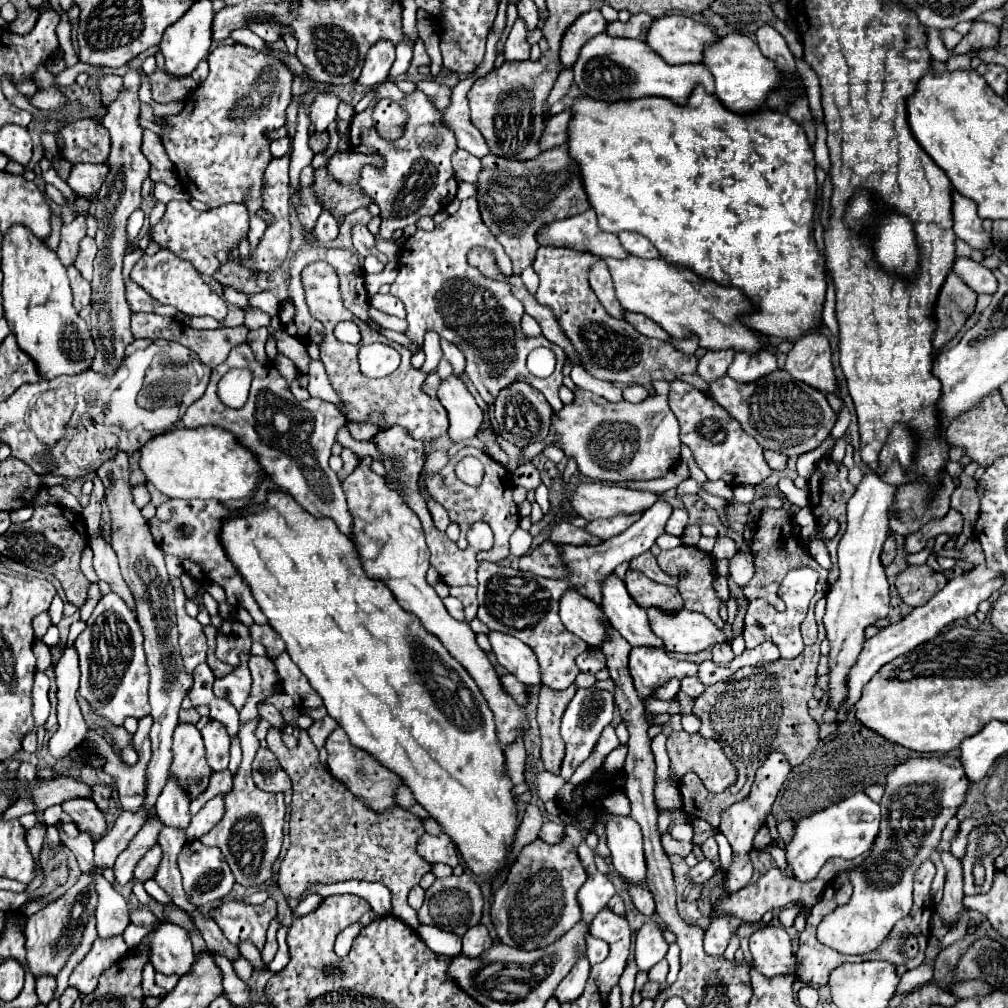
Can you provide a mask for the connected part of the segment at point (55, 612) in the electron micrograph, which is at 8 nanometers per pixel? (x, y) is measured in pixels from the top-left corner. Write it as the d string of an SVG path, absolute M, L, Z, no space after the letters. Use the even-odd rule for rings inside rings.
M56 594L56 598L52 600L52 604L50 604L50 616L52 616L52 624L58 624L60 620L62 620L62 612L64 612L64 602L62 602L62 598Z

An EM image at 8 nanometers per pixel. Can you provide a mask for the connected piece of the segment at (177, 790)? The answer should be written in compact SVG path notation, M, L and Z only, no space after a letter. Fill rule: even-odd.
M170 774L170 778L168 778L164 790L162 790L162 794L158 796L156 814L160 814L160 820L166 826L186 828L190 824L188 804L190 804L188 790L180 784L180 780L174 774Z

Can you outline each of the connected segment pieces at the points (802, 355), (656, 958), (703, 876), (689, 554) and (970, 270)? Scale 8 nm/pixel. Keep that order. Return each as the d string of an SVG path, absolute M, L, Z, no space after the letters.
M812 332L794 342L784 368L800 382L806 382L822 392L834 392L836 376L830 356L832 352L828 338L824 334Z
M646 922L636 934L636 950L634 960L640 972L648 972L654 964L658 964L668 952L668 944L662 938L662 930L656 922Z
M704 858L702 862L698 862L692 870L690 870L690 874L688 874L688 878L692 880L692 882L696 882L696 884L700 884L700 882L706 882L712 874L716 872L716 862L712 862L712 860L708 860L708 858Z
M678 546L674 550L664 550L658 556L658 564L666 574L672 574L678 578L678 592L684 600L684 608L688 610L696 610L704 616L708 616L718 628L724 628L724 622L718 616L718 610L722 606L722 600L718 598L716 590L714 590L714 578L716 578L716 568L714 568L714 560L708 552L696 548L696 546Z
M958 256L956 262L954 262L954 266L952 266L952 272L960 274L960 278L976 294L994 294L996 288L998 288L998 282L996 282L994 274L986 266L974 262L972 258L960 258Z

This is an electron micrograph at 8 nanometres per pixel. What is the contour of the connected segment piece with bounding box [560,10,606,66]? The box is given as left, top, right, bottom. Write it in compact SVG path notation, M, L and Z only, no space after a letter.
M590 10L590 12L584 12L580 18L576 18L576 22L572 22L572 26L568 26L568 30L564 32L564 38L560 40L562 64L572 66L578 58L582 44L586 40L590 40L592 36L604 32L604 28L606 28L606 20L602 18L600 10Z

